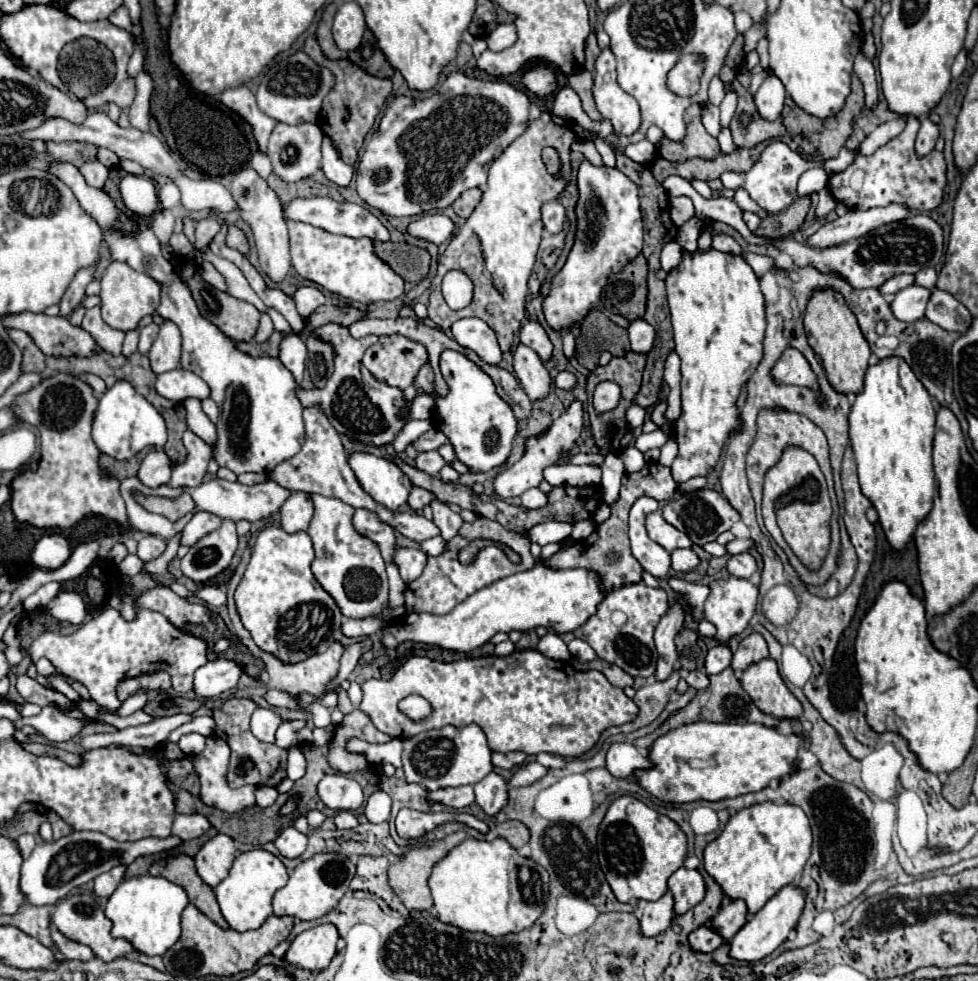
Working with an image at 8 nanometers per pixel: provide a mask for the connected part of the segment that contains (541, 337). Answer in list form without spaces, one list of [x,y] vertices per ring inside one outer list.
[[[528,321],[528,323],[520,329],[520,341],[522,341],[522,345],[532,347],[532,349],[540,355],[542,361],[550,359],[550,355],[552,355],[552,343],[550,343],[546,331],[540,327],[540,323]]]

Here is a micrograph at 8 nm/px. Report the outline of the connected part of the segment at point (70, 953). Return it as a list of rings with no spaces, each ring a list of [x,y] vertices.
[[[52,929],[52,941],[56,943],[58,951],[66,957],[66,959],[78,959],[78,961],[88,961],[94,957],[92,949],[86,947],[86,945],[80,945],[76,941],[70,941],[66,939],[62,933],[58,933],[56,929]]]

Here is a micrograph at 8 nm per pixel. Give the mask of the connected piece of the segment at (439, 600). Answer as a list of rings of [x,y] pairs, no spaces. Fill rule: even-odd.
[[[464,523],[458,535],[448,543],[446,551],[440,557],[428,557],[428,565],[422,573],[422,577],[418,577],[416,581],[408,583],[408,589],[414,593],[414,597],[406,597],[406,607],[408,613],[436,613],[436,615],[444,615],[450,613],[458,603],[462,603],[466,597],[470,597],[472,593],[476,593],[482,587],[488,587],[490,583],[514,575],[518,571],[528,571],[534,567],[534,559],[530,555],[530,541],[526,535],[514,533],[514,551],[518,555],[522,555],[522,563],[520,565],[512,565],[508,561],[508,557],[504,555],[504,551],[500,551],[496,545],[490,545],[486,549],[482,549],[472,565],[462,565],[458,561],[458,553],[462,547],[466,547],[471,543],[470,539],[466,537],[464,531]]]

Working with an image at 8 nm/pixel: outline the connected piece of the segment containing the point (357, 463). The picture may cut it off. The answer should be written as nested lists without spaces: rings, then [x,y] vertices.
[[[356,451],[348,455],[348,463],[360,483],[360,487],[378,503],[390,511],[402,507],[412,489],[410,479],[388,459],[372,453]]]

